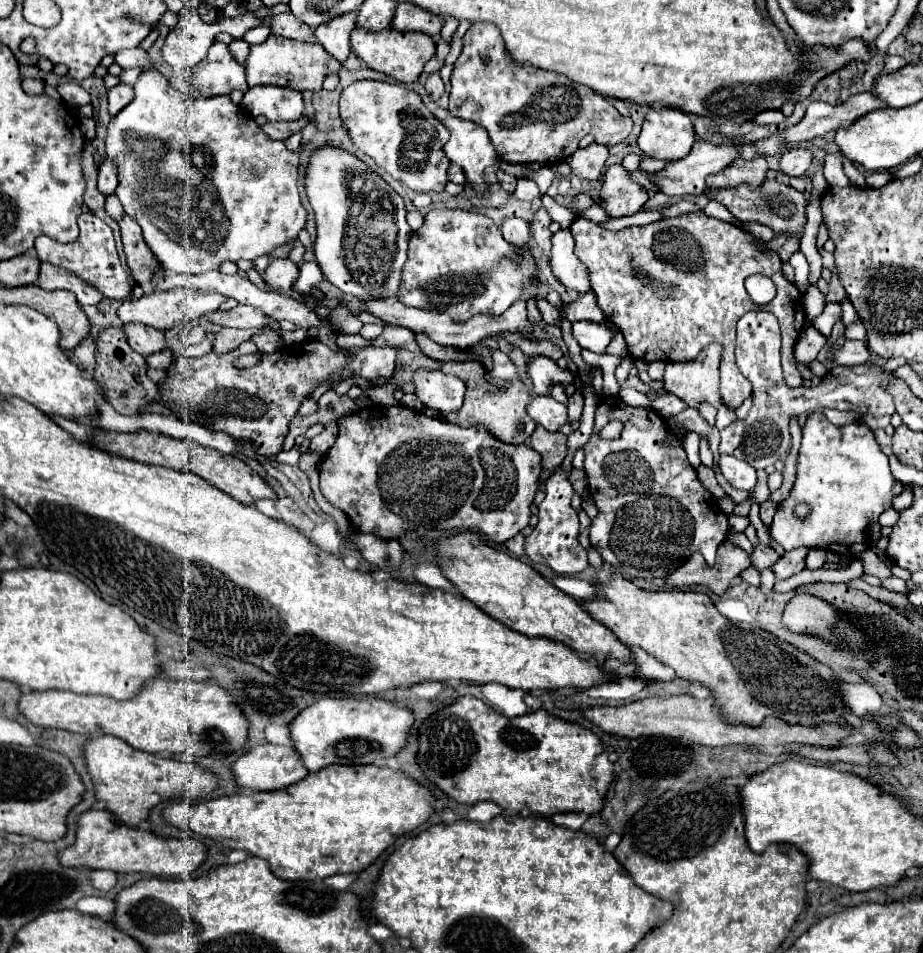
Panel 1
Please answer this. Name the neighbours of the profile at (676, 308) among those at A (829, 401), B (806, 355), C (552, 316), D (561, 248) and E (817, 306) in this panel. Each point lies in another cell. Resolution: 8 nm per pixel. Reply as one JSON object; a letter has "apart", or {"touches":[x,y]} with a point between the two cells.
{"A":{"touches":[780,349]},"B":{"touches":[794,346]},"C":"apart","D":{"touches":[579,258]},"E":{"touches":[804,305]}}

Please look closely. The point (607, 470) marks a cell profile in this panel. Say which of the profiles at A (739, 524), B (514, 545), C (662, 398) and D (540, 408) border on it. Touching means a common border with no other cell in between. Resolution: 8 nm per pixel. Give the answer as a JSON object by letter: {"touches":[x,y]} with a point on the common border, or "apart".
{"A":{"touches":[728,523]},"B":"apart","C":{"touches":[657,412]},"D":"apart"}

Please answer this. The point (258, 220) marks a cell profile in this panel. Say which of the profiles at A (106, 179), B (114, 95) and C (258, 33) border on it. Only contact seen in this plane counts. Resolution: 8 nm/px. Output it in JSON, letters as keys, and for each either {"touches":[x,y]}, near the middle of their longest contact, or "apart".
{"A":{"touches":[116,170]},"B":{"touches":[127,104]},"C":"apart"}

